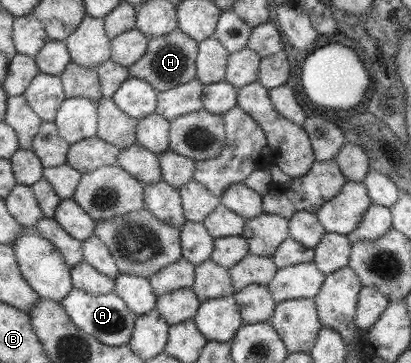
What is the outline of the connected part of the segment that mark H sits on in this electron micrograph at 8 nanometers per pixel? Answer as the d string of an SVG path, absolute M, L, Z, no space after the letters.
M180 27L174 32L152 38L147 50L136 64L129 67L132 77L148 81L156 90L167 91L182 86L197 78L197 56L199 42L186 34Z

